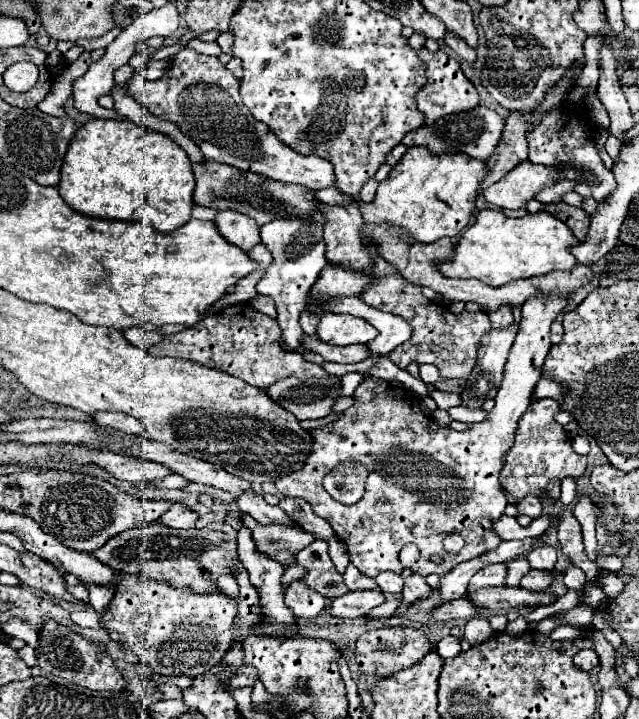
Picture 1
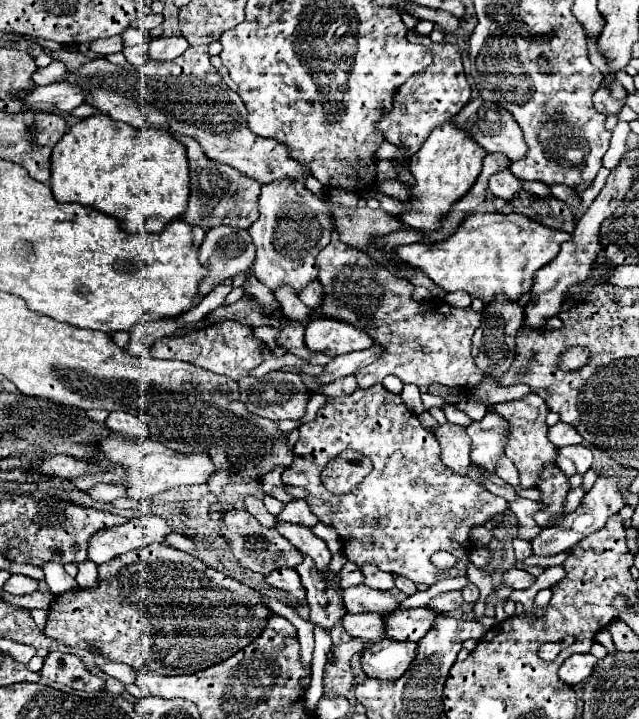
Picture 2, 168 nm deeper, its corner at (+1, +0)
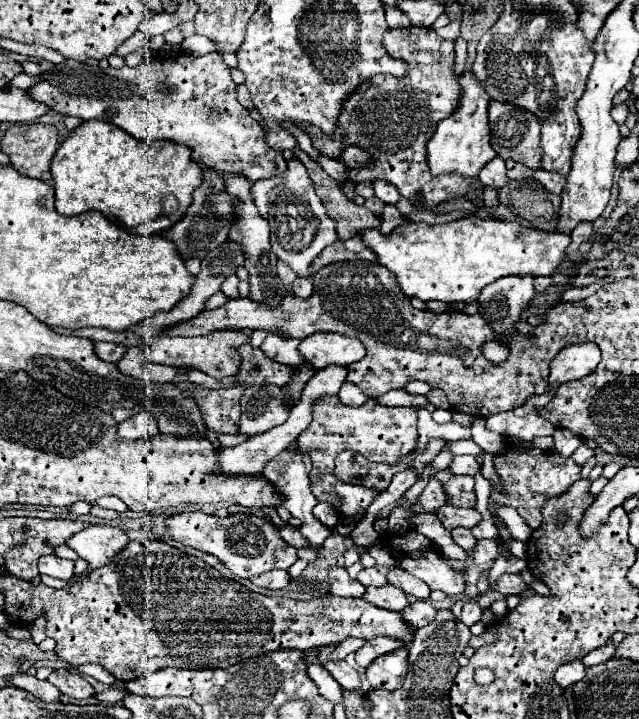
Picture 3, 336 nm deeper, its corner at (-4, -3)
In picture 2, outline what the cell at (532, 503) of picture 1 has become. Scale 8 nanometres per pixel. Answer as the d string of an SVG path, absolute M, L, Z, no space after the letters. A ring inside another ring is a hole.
M473 468L473 472L469 472L469 476L473 476L473 480L477 480L477 482L485 484L485 488L487 488L489 492L499 494L499 496L505 498L507 502L513 502L513 500L519 498L519 494L515 492L515 488L509 486L507 482L503 482L503 480L501 480L499 476L495 476L495 474L491 474L491 476L483 476L483 474L479 472L479 468Z

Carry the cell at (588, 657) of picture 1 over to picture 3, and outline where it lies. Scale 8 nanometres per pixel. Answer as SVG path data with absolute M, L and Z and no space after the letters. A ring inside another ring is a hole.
M572 661L572 663L564 663L560 665L560 669L556 669L554 673L554 681L556 685L560 685L562 689L566 687L572 687L572 683L580 681L586 673L586 667L580 663L580 661Z

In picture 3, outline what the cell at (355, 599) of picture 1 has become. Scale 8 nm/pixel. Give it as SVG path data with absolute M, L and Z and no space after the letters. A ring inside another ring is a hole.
M394 585L368 587L364 599L374 603L376 607L382 607L382 609L388 609L388 611L402 611L408 605L408 597Z

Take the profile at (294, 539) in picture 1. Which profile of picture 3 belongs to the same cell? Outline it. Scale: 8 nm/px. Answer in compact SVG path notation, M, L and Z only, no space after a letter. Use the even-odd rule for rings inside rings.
M192 509L168 517L164 525L174 541L214 555L236 577L252 577L270 569L290 569L290 565L298 559L296 549L280 537L280 531L268 519L256 513L232 513L228 517L216 517L200 509Z

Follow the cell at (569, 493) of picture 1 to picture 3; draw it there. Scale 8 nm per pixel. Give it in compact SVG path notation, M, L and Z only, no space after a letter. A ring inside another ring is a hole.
M582 441L582 443L580 443L580 447L572 453L572 459L574 459L576 463L580 463L580 465L582 465L582 463L586 463L590 457L594 457L594 451L592 451L584 441Z

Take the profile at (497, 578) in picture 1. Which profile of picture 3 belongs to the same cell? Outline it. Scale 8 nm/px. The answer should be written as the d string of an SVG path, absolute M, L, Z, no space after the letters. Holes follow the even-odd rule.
M474 601L466 603L462 609L462 615L460 615L460 621L464 621L466 625L474 625L474 623L482 621L482 609Z

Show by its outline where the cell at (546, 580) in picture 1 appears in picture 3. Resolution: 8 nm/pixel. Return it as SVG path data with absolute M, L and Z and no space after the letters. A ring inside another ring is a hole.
M500 575L500 579L496 579L496 585L494 585L494 589L502 595L520 593L526 587L528 587L528 583L520 575Z

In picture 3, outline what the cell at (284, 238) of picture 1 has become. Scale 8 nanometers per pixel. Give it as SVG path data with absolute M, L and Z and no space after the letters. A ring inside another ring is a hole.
M292 157L284 175L256 181L252 187L252 195L260 215L270 223L270 243L276 257L284 261L288 267L292 267L300 277L308 277L314 257L320 255L324 247L332 245L338 239L338 235L336 223L326 215L324 205L314 193L306 167L296 157Z

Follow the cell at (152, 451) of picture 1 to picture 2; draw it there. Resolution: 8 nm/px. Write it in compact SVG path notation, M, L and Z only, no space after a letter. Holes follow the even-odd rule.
M245 496L245 498L243 498L243 504L245 504L245 508L247 508L265 528L273 528L273 526L275 526L275 516L271 516L271 514L267 512L267 508L263 506L263 502L261 502L257 496Z

